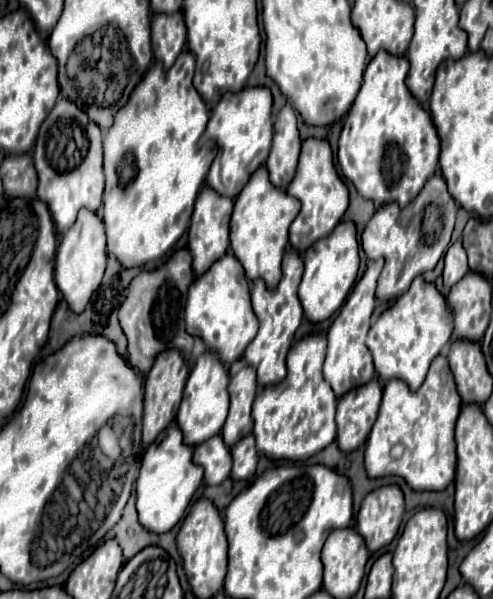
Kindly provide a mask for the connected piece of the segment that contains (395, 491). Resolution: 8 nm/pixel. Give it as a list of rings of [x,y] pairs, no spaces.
[[[383,485],[363,497],[357,513],[357,531],[365,539],[369,551],[377,551],[391,543],[401,525],[403,511],[403,493],[397,485]]]

